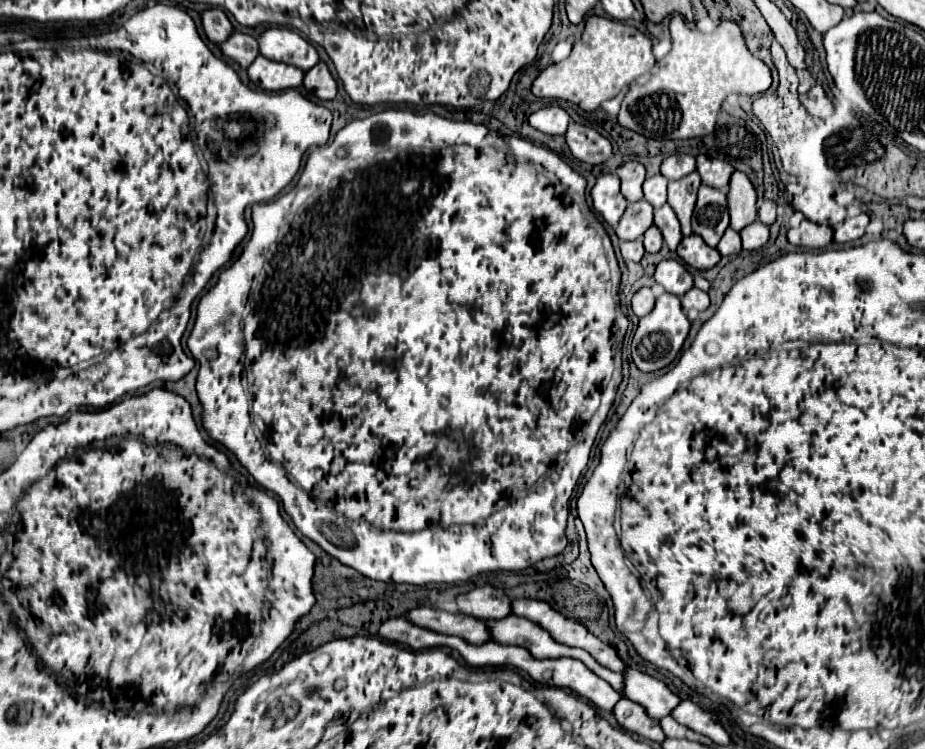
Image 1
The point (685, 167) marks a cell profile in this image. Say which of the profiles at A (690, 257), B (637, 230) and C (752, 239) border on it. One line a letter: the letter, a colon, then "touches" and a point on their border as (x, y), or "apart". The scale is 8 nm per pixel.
A: apart
B: apart
C: apart

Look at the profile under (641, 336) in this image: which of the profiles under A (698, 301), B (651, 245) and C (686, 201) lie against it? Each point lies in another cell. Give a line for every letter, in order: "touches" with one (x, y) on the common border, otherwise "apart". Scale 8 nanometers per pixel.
A: touches (680, 303)
B: apart
C: apart

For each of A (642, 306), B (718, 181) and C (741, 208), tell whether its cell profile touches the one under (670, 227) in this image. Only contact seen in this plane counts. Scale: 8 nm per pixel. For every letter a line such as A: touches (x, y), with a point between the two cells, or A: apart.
A: apart
B: apart
C: apart

